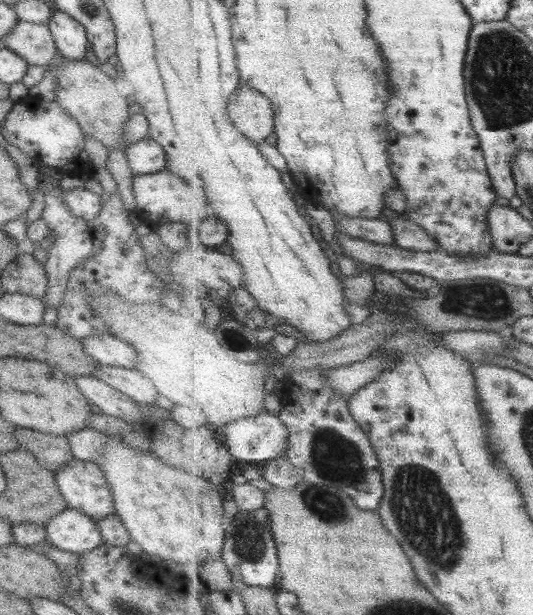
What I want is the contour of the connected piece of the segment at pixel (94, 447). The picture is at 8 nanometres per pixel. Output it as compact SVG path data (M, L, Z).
M83 428L66 435L73 459L94 462L103 451L108 436L91 428Z

